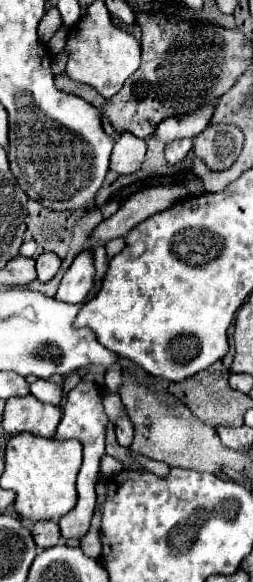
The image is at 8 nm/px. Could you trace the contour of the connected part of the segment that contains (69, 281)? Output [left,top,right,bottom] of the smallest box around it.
[55,253,93,303]

